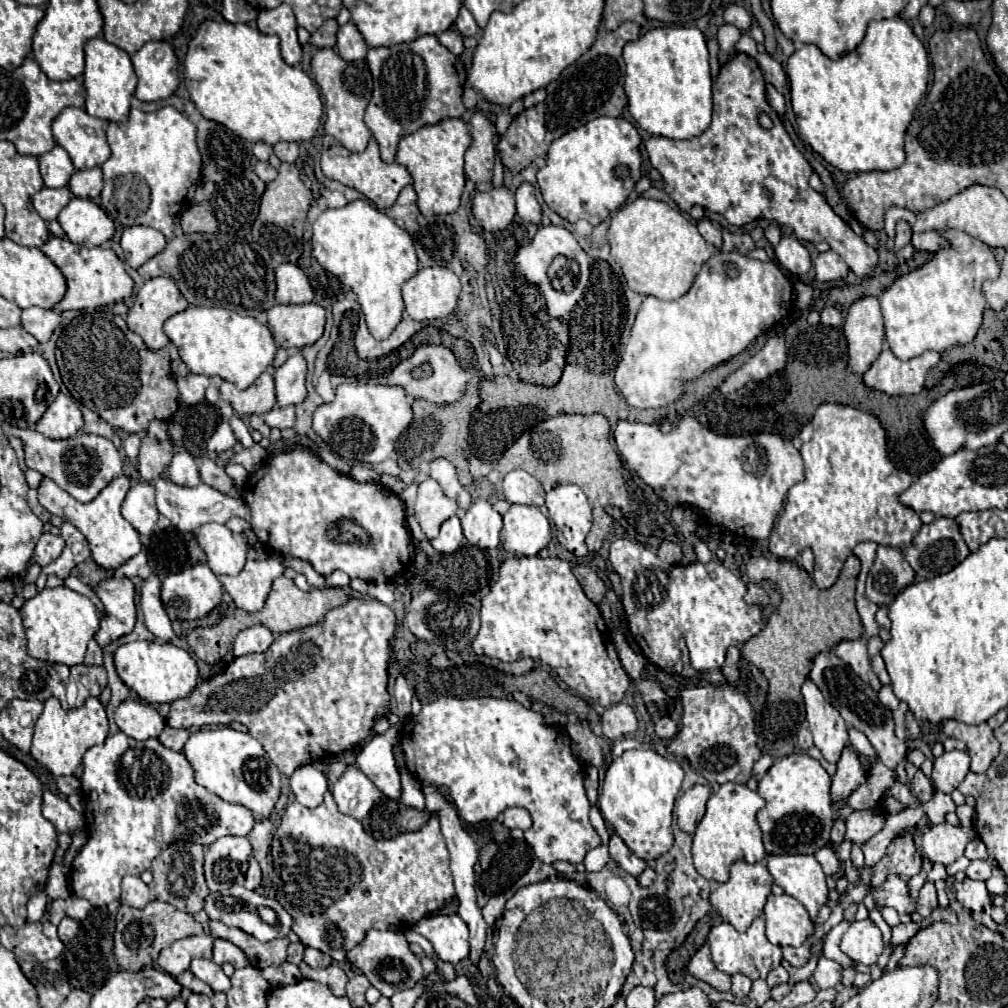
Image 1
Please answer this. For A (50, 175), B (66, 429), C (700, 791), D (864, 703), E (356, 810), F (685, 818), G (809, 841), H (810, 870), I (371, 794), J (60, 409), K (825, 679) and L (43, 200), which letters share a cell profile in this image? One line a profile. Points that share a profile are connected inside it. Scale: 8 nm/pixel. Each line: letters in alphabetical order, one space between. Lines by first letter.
A
B J
C F
D K
E I
G
H
L

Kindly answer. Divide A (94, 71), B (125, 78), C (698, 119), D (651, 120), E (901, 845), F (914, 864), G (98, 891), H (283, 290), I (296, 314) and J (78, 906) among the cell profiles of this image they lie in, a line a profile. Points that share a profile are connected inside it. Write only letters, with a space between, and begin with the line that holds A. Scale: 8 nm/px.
A B
C D
E F
G
H
I
J

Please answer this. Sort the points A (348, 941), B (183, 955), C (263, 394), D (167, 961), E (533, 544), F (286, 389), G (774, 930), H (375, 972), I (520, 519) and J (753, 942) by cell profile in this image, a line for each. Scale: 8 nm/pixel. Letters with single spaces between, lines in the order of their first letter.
A
B D
C
E I
F
G
H
J

